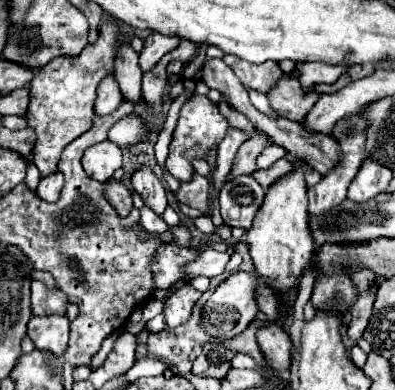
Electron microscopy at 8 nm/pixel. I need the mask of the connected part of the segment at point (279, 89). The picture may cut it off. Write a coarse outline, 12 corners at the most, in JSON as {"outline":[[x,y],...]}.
{"outline":[[290,74],[268,90],[270,108],[288,120],[304,118],[318,100]]}

